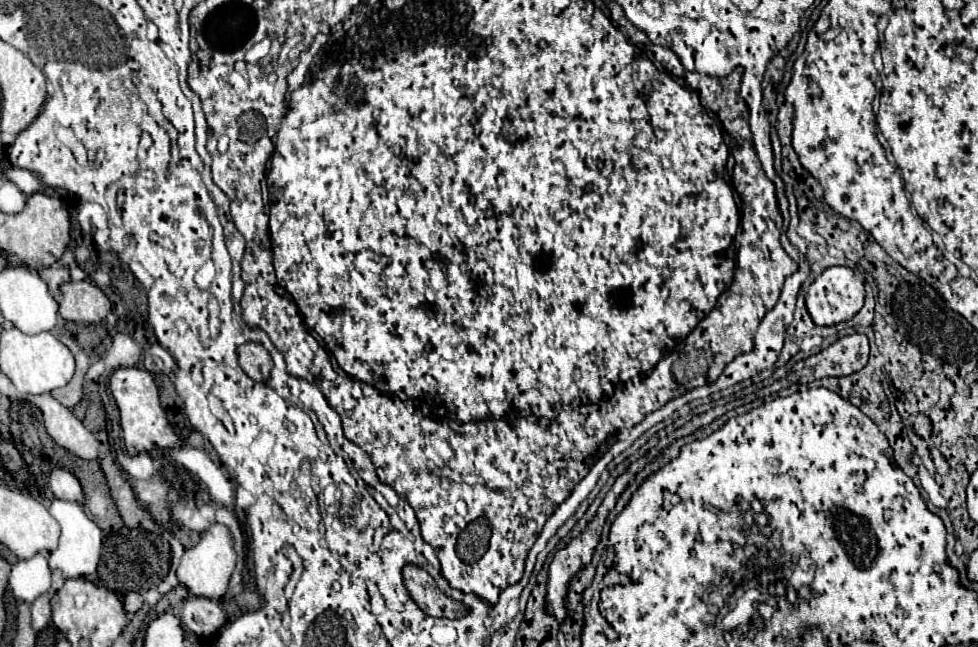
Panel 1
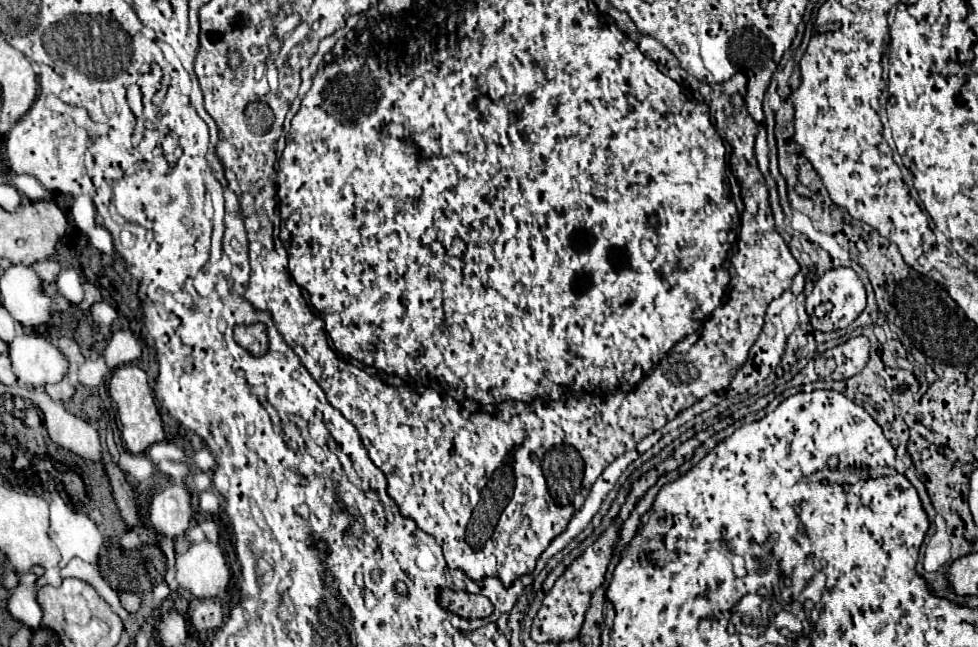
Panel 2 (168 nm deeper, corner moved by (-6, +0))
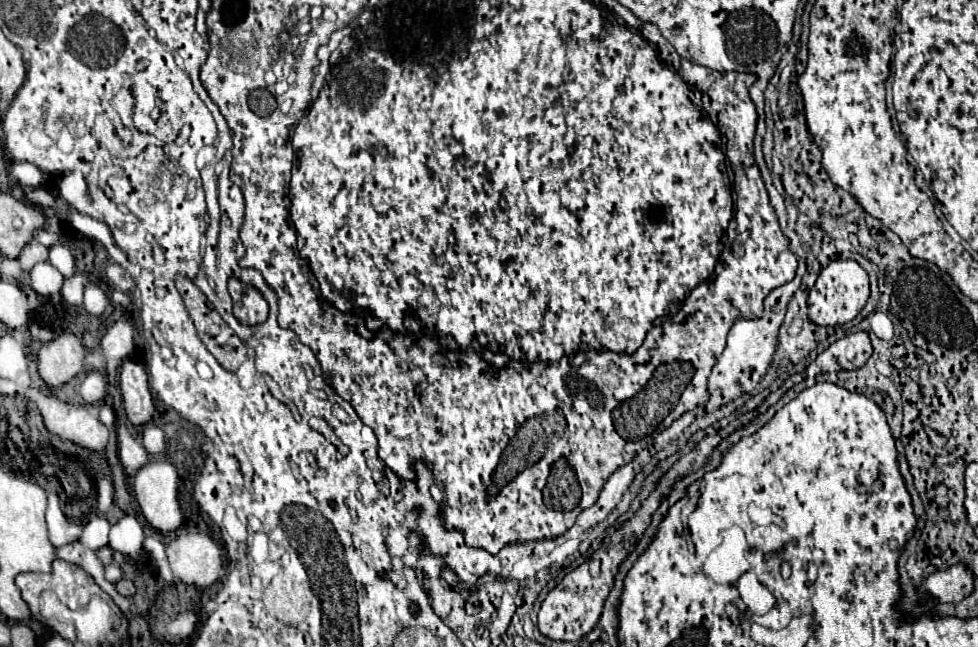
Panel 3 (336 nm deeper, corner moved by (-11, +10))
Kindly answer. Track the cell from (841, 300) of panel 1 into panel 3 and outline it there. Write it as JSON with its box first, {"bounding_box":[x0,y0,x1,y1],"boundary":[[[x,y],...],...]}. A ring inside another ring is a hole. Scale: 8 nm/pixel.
{"bounding_box":[809,261,870,325],"boundary":[[[831,261],[821,273],[813,289],[809,291],[809,321],[815,325],[843,325],[853,321],[865,307],[870,296],[870,283],[867,271],[857,261]]]}

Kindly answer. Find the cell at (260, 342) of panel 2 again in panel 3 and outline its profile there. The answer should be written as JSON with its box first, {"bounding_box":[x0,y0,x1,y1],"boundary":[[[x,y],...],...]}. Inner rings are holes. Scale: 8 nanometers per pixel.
{"bounding_box":[227,277,267,325],"boundary":[[[237,277],[227,279],[227,289],[233,299],[233,315],[243,323],[243,325],[255,325],[263,323],[267,319],[267,301],[257,291],[253,285],[239,281]]]}

